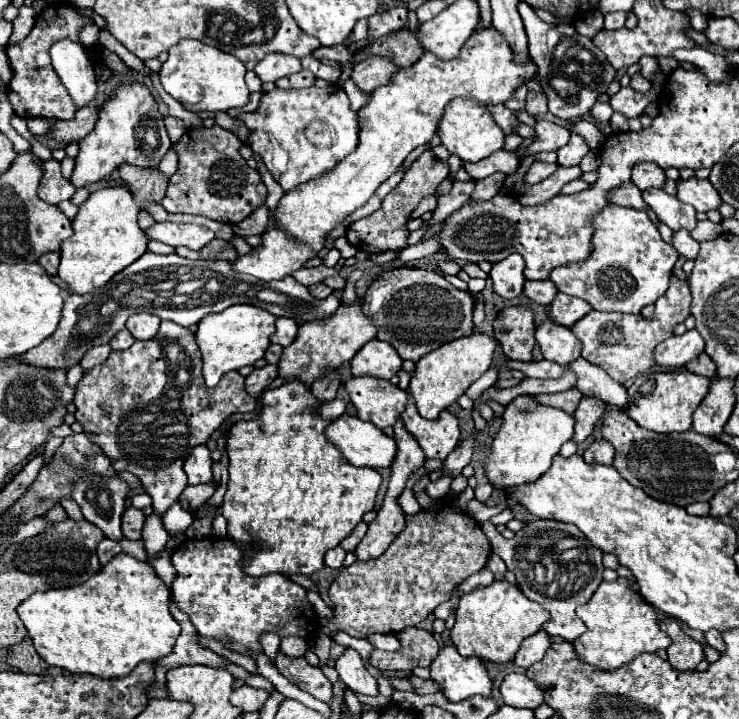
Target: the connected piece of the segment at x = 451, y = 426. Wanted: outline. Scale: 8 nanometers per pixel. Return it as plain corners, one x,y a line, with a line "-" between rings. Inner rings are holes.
409,396
401,420
405,428
417,438
427,458
445,460
449,452
455,450
459,440
459,420
449,410
443,410
435,420
425,420
419,416
415,402

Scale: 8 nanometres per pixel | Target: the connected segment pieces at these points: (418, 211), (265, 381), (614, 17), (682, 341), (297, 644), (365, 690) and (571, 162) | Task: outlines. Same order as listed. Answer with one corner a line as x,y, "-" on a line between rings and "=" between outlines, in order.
435,195
424,198
410,216
410,220
421,217
425,212
433,211
437,206
=
263,366
263,368
255,368
247,378
245,378
245,384
247,384
247,392
253,396
253,398
259,398
261,392
265,388
269,388
269,384
277,378
277,366
=
625,12
605,14
605,30
619,30
619,28
625,26
625,20
627,20
=
687,330
683,336
671,336
655,348
655,360
659,366
683,368
705,350
705,340
697,330
=
287,636
281,640
281,650
291,658
299,658
307,652
307,642
299,640
299,636
=
345,648
343,654
337,658
335,668
341,680
355,692
361,694
377,694
377,680
367,672
363,658
357,650
=
571,134
571,140
557,150
559,166
575,166
581,162
581,158
589,152
589,146
581,134

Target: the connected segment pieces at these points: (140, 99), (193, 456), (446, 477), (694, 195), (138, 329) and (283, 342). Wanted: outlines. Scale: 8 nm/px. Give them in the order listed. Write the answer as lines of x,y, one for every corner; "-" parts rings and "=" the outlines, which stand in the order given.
141,82
121,84
99,106
99,120
93,132
79,142
79,154
75,158
71,184
75,188
83,188
93,182
101,182
123,162
129,162
141,168
155,168
159,166
159,160
169,150
169,146
171,146
171,140
167,136
163,116
159,114
157,102
151,96
149,88
=
195,446
193,452
187,456
185,460
185,472
189,478
189,484
205,484
211,482
213,474
211,474
211,456
209,456
209,448
207,446
=
444,474
438,481
430,482
425,491
434,499
439,499
447,494
453,478
449,474
=
689,178
677,180
677,198
685,204
691,204
697,212
709,212
717,210
721,204
721,198
717,190
711,186
709,180
699,180
699,178
=
135,314
127,320
127,330
137,338
137,340
151,340
157,330
159,330
159,318
153,314
=
277,318
277,332
271,336
271,342
273,344
279,344
279,346
289,346
295,336
297,336
297,322
293,318

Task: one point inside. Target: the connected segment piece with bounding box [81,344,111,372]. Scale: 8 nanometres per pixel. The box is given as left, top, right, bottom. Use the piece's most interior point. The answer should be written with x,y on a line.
99,354

